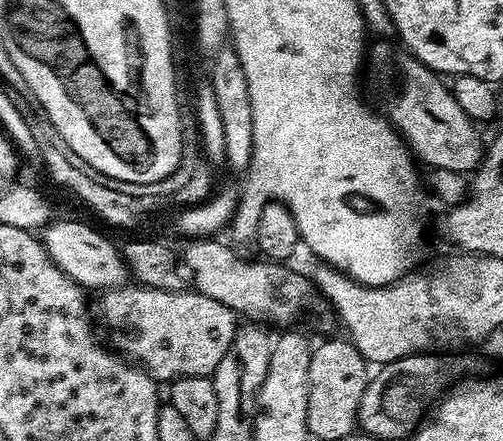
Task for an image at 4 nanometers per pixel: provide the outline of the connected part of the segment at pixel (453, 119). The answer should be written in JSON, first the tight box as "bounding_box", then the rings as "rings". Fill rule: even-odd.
{"bounding_box":[367,40,483,175],"rings":[[[377,40],[367,50],[367,74],[369,70],[370,76],[373,77],[374,88],[381,90],[381,98],[385,101],[383,107],[385,117],[396,128],[405,145],[413,151],[413,157],[418,163],[426,162],[426,167],[434,170],[447,168],[451,172],[464,175],[476,171],[483,157],[483,142],[481,146],[481,138],[477,135],[478,127],[475,122],[466,112],[463,112],[463,108],[459,106],[452,89],[442,75],[429,66],[424,66],[414,54],[410,54],[400,45],[397,45],[398,47],[393,45],[397,44],[389,40]]]}

